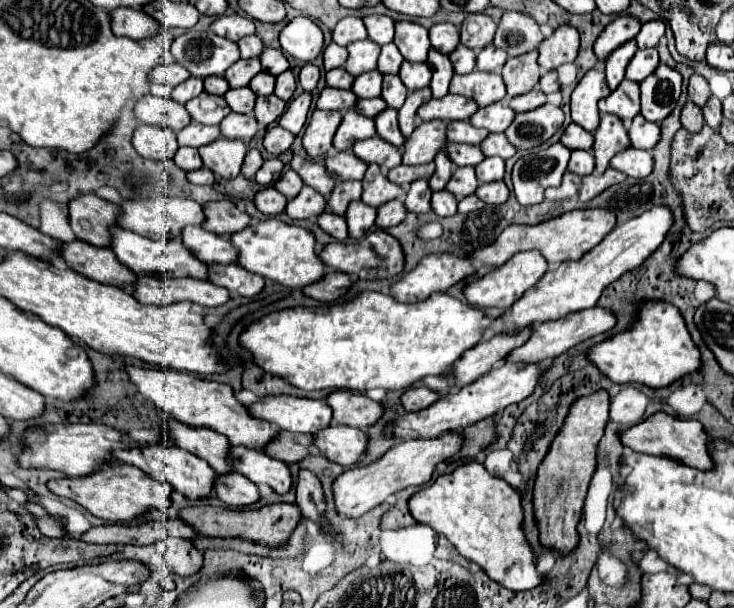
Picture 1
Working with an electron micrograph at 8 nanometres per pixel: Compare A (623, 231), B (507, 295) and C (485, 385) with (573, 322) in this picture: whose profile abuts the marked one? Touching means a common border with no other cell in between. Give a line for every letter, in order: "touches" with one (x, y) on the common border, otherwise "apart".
A: touches (564, 315)
B: apart
C: touches (528, 362)

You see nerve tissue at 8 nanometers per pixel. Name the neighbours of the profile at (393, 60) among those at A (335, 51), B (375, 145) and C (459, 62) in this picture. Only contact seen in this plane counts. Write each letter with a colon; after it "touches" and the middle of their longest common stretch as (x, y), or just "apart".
A: apart
B: apart
C: apart

